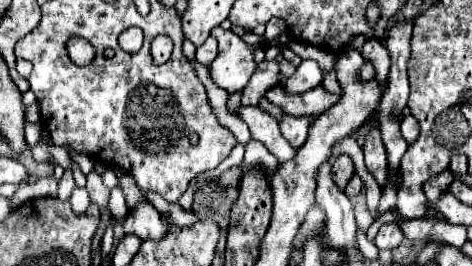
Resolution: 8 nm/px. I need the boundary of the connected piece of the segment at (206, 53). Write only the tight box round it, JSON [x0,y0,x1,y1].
[196,38,218,64]

